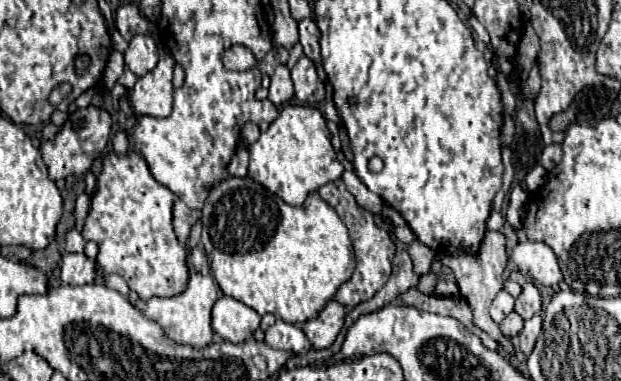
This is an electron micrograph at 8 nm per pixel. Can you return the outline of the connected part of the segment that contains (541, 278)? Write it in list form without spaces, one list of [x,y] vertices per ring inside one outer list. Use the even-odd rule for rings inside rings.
[[[520,242],[512,252],[512,260],[524,276],[530,276],[540,286],[554,286],[562,280],[558,260],[544,242]]]

